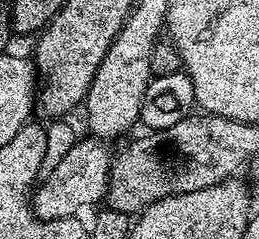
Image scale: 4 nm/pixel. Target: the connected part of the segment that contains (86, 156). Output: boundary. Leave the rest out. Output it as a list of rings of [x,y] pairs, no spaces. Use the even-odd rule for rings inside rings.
[[[91,136],[77,139],[70,151],[57,161],[54,171],[35,186],[31,194],[32,211],[42,221],[66,220],[80,215],[91,205],[99,206],[105,200],[108,190],[108,177],[111,175],[113,154],[108,153],[105,142]]]

